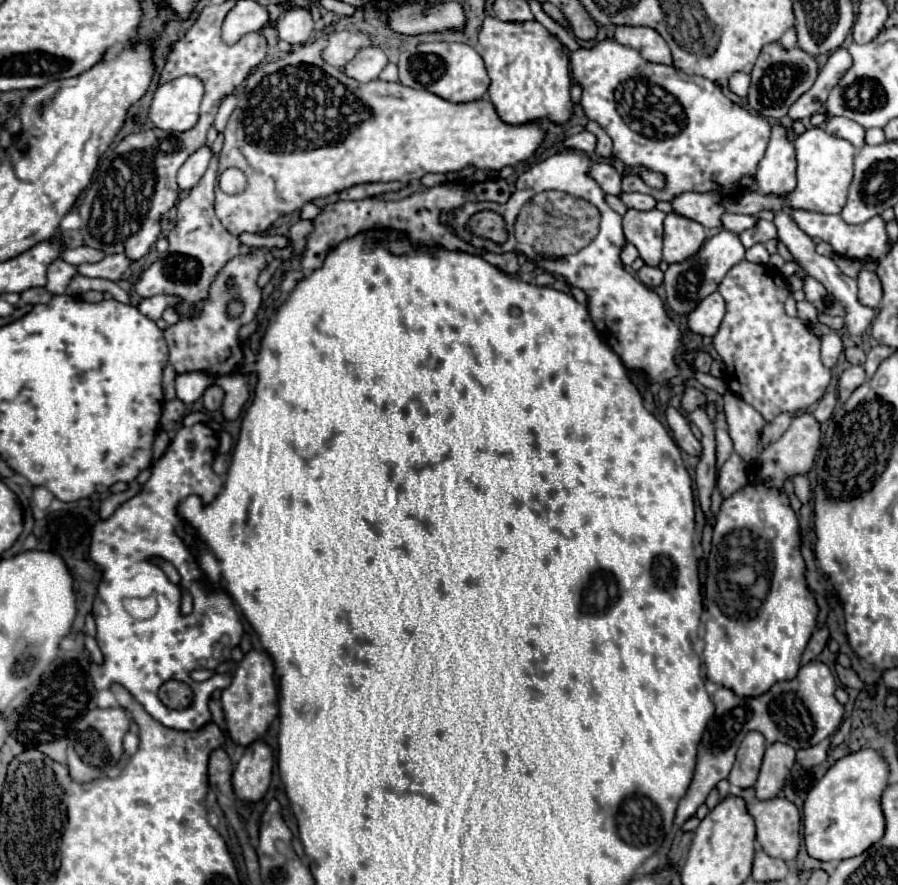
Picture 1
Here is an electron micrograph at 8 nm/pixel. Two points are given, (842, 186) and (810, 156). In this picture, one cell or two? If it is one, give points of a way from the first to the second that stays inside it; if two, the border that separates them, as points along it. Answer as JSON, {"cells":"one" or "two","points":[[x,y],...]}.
{"cells":"one","points":[[842,173]]}

